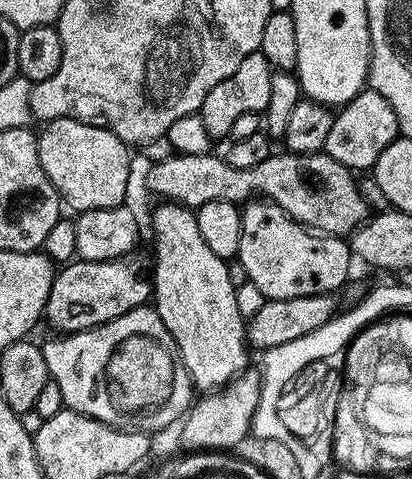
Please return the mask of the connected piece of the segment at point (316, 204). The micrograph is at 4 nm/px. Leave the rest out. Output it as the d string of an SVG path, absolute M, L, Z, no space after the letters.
M288 151L273 153L265 161L253 166L251 169L236 169L229 165L224 156L215 156L215 153L204 155L182 155L171 153L168 159L155 163L147 175L147 187L160 200L178 204L180 207L194 209L205 205L205 201L229 201L239 205L255 196L267 196L272 203L286 212L291 219L297 220L303 226L326 235L350 236L356 228L365 223L369 217L369 206L359 191L358 182L351 169L333 161L326 153L311 155L293 154Z

